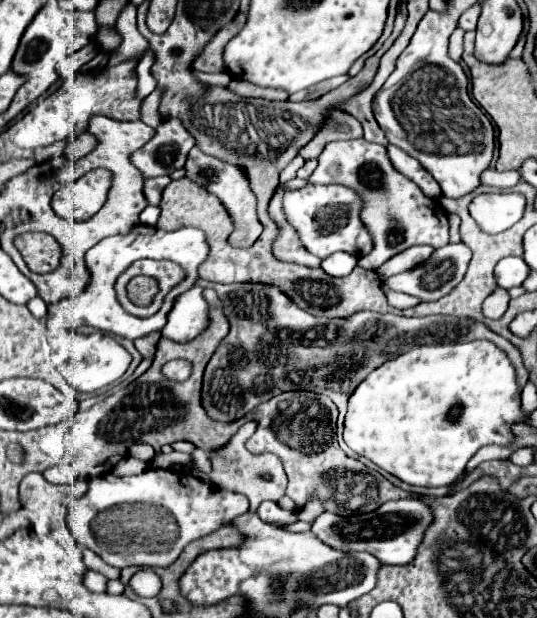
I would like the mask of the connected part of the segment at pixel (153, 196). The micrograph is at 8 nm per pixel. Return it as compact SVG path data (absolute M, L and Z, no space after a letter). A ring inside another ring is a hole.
M159 176L149 178L145 182L145 196L147 196L148 205L157 206L161 202L161 190L171 182L170 176Z

